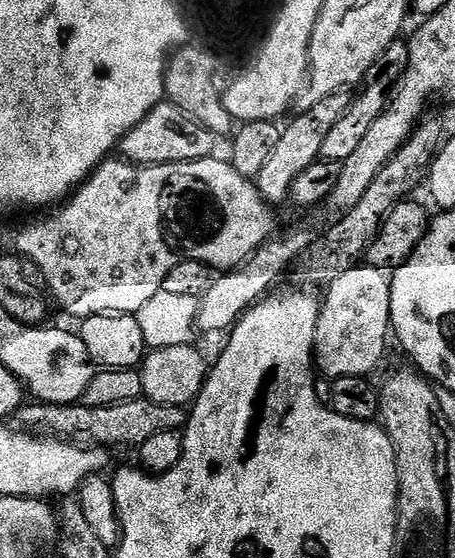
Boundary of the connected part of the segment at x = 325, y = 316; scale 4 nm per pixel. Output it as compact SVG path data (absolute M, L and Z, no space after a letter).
M358 264L354 268L350 268L350 272L342 272L342 276L338 276L338 280L334 280L323 295L320 303L320 319L318 320L318 328L316 329L316 348L314 351L314 366L317 371L325 378L341 378L342 376L358 376L363 378L371 375L371 370L376 370L380 366L380 361L384 358L384 353L388 350L388 338L390 342L390 331L392 329L392 313L390 312L390 296L392 295L392 279L389 271L378 268L377 266L369 266L367 264Z

